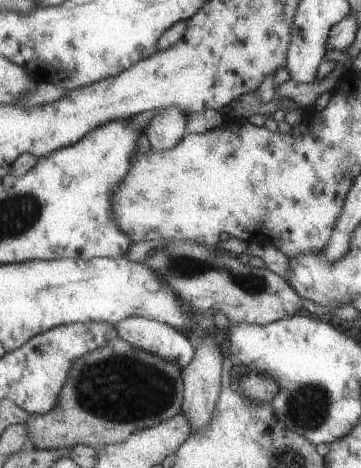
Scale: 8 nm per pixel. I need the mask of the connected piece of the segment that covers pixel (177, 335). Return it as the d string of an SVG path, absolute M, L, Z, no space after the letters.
M130 316L116 324L120 339L132 346L174 362L180 370L194 360L196 348L186 335L163 322Z

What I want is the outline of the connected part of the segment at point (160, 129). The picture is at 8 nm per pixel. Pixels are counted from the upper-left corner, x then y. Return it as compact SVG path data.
M161 107L149 125L146 135L154 150L174 148L186 134L187 115L176 107Z

